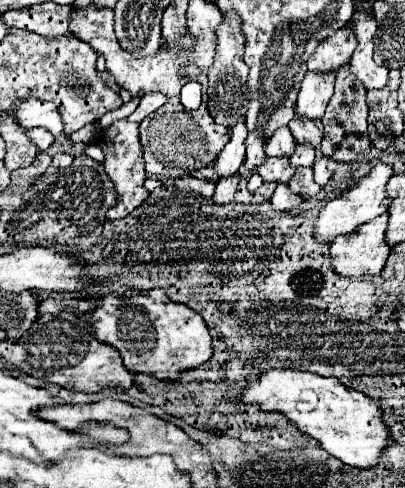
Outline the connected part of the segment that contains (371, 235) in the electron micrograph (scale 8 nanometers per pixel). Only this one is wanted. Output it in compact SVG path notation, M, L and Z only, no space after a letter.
M389 213L379 215L375 221L367 221L349 233L347 237L337 237L331 243L333 263L337 267L337 275L379 275L387 255L389 245L385 241Z

